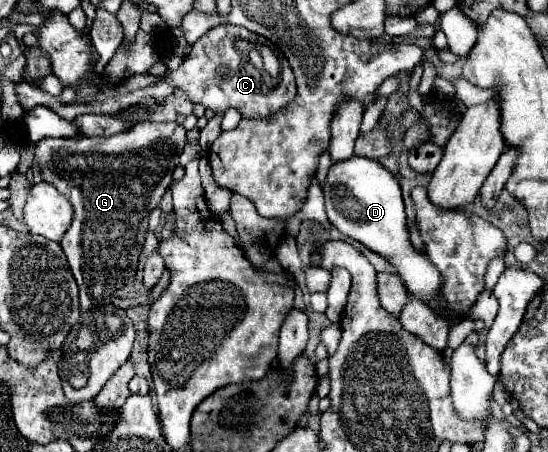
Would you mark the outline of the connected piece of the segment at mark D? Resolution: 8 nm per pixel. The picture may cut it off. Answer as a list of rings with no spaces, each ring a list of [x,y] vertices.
[[[352,156],[344,162],[334,162],[326,174],[324,198],[326,198],[326,214],[334,228],[362,242],[370,250],[386,256],[396,266],[396,274],[402,276],[410,294],[426,302],[438,316],[442,318],[450,316],[444,306],[432,300],[432,296],[436,296],[436,292],[440,290],[442,282],[440,274],[438,270],[434,270],[434,266],[422,252],[416,252],[412,248],[406,228],[400,184],[380,162],[360,156]]]

